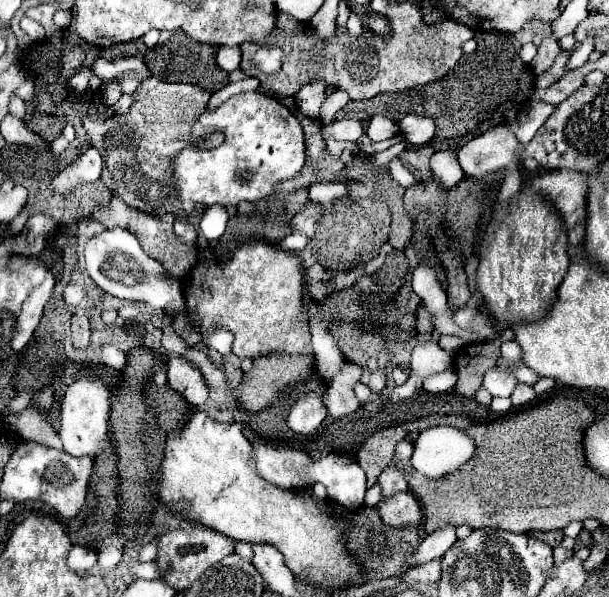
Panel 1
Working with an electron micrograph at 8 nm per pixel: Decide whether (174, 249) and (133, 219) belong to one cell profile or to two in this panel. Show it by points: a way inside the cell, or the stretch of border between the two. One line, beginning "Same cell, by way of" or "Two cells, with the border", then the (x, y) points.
Same cell, by way of (144, 235)

